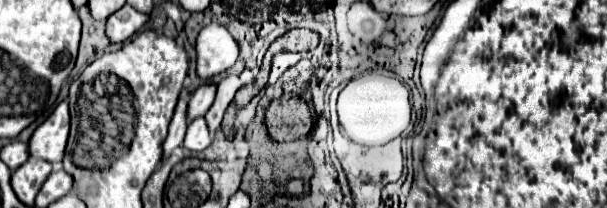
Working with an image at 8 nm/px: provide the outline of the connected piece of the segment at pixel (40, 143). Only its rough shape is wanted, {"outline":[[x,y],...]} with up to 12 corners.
{"outline":[[68,103],[34,131],[30,155],[62,163],[70,133]]}

